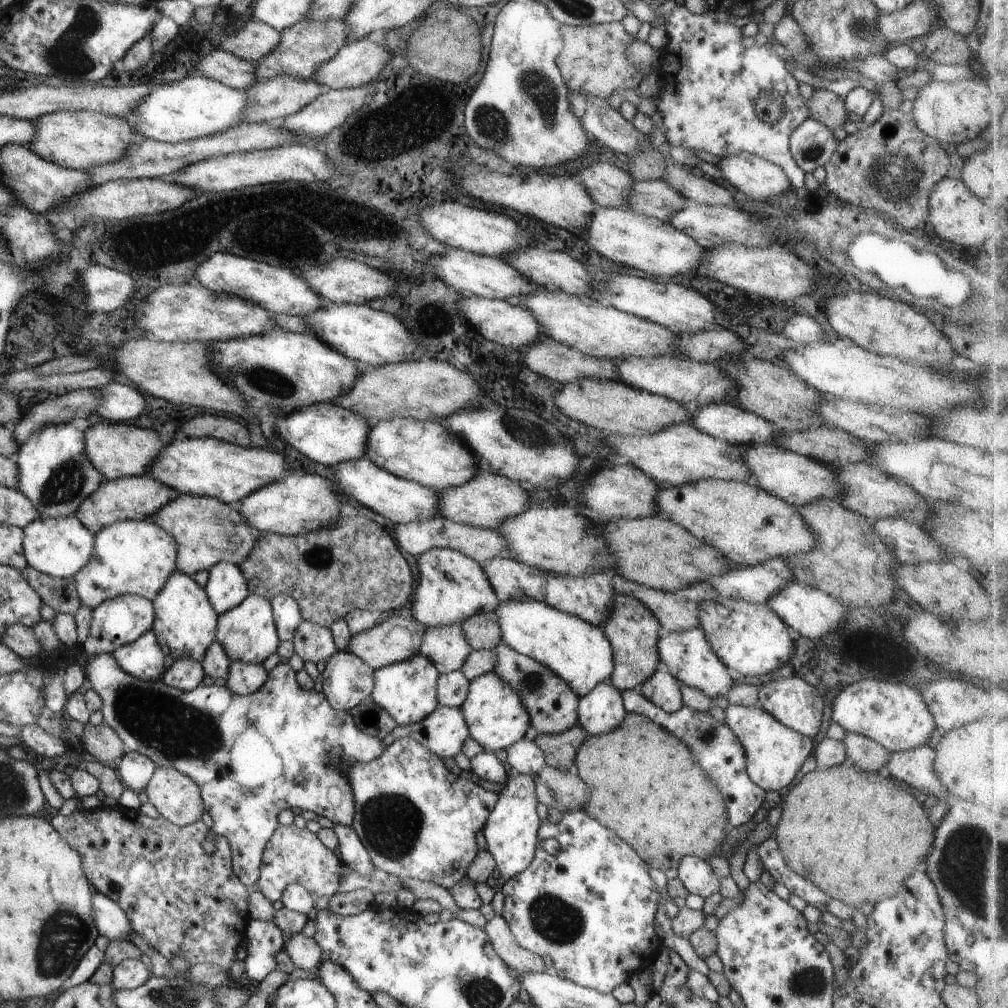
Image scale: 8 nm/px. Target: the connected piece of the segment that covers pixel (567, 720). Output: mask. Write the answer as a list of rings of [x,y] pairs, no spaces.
[[[504,642],[492,650],[495,654],[493,671],[518,693],[531,716],[532,726],[540,735],[557,735],[578,724],[579,696],[560,677],[538,661],[513,651]]]

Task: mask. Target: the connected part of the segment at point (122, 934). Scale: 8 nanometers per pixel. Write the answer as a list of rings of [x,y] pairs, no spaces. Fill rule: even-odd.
[[[102,893],[93,896],[93,903],[94,920],[102,936],[106,936],[111,941],[130,941],[128,933],[131,924],[122,908]]]

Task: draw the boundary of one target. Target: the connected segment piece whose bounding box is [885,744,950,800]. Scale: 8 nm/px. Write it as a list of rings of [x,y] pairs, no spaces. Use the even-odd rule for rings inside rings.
[[[927,744],[909,751],[890,753],[885,770],[898,782],[906,782],[908,786],[940,800],[948,800],[950,794],[933,769],[936,756],[937,752]]]

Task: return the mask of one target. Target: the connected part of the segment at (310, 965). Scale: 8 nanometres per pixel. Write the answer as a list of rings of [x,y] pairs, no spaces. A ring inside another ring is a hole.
[[[301,931],[286,935],[283,949],[292,959],[295,968],[300,970],[311,970],[314,973],[320,963],[324,962],[324,955],[318,943],[312,937],[302,935]]]

